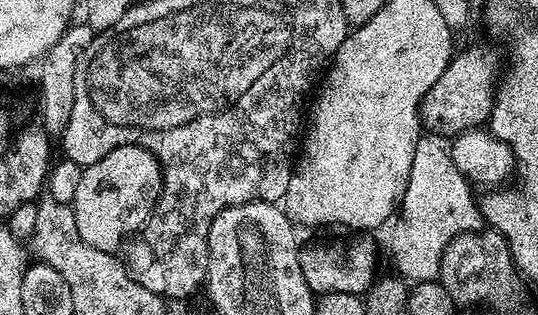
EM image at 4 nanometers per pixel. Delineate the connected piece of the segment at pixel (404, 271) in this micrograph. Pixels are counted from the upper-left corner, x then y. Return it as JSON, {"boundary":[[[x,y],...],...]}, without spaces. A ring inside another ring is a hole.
{"boundary":[[[422,133],[419,144],[415,144],[411,176],[401,197],[399,217],[375,234],[376,241],[389,252],[392,269],[401,278],[413,284],[439,279],[441,257],[447,246],[460,234],[482,229],[481,207],[472,190],[470,181],[456,167],[446,139],[440,134]]]}

